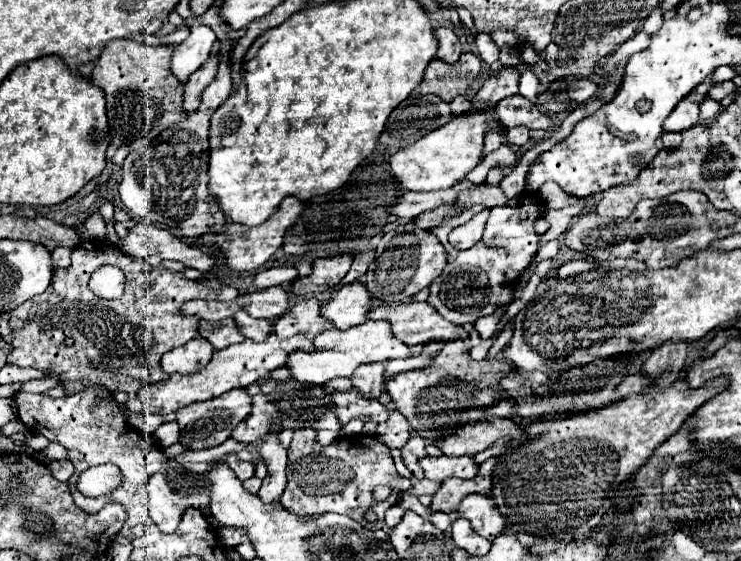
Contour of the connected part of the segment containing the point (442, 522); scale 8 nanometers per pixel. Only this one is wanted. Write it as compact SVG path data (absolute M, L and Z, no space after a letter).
M436 513L436 515L430 517L430 521L432 521L440 531L446 531L446 529L452 525L452 521L456 521L456 517L446 515L446 513Z

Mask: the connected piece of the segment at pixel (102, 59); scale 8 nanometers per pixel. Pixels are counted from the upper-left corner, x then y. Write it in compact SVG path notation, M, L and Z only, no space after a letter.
M116 39L104 45L100 57L94 61L94 71L90 81L100 87L106 95L106 113L108 113L108 127L112 135L114 145L130 145L136 139L156 139L164 129L180 123L186 119L182 113L182 93L184 93L184 83L180 83L170 71L170 57L172 57L172 47L148 47L140 41L130 41L130 39Z

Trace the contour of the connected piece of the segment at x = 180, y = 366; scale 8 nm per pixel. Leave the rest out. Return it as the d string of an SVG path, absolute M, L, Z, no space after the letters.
M196 337L194 341L188 341L184 347L176 347L168 351L162 357L160 365L168 375L174 375L174 373L192 375L204 369L204 365L208 365L208 361L212 359L212 355L214 355L212 345L206 339Z

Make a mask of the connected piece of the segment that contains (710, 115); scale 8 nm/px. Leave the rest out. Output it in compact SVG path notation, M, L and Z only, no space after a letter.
M706 99L706 101L700 105L700 123L708 123L708 121L712 121L712 119L716 117L718 109L720 109L720 103L718 103L718 101L714 101L714 99Z

